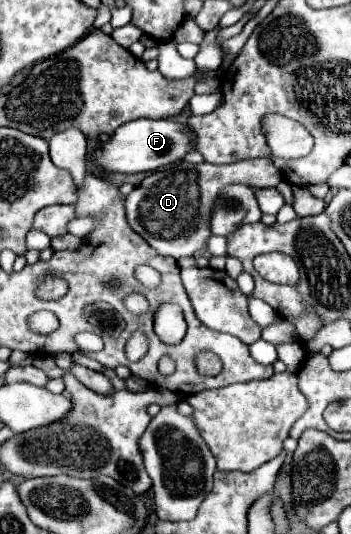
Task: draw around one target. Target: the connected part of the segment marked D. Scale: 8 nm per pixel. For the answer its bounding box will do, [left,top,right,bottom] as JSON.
[127,158,281,258]

